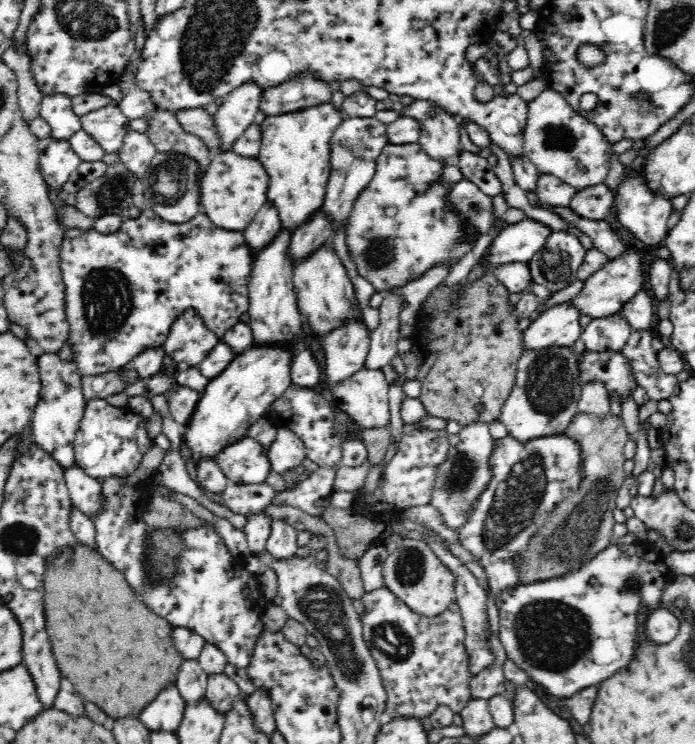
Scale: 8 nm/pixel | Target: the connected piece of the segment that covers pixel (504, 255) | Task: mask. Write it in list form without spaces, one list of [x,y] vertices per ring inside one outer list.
[[[530,217],[504,226],[491,243],[486,254],[488,270],[508,263],[526,263],[544,247],[553,230],[550,226]]]

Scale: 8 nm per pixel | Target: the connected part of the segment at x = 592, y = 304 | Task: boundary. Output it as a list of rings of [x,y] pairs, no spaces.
[[[627,249],[624,254],[608,261],[606,266],[583,280],[582,290],[569,300],[569,304],[579,312],[584,322],[618,313],[625,302],[642,289],[642,282],[644,282],[642,264],[645,263],[642,259],[642,252],[644,251]]]

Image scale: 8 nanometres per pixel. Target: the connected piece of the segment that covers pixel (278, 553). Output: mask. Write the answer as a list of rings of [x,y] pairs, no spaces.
[[[272,520],[270,538],[266,542],[266,552],[276,560],[290,560],[296,556],[298,542],[297,532],[290,521]]]

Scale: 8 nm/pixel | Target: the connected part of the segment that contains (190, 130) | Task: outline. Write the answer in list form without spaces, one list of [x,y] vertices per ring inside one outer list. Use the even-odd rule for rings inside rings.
[[[204,108],[176,110],[173,114],[186,133],[202,138],[208,148],[218,147],[218,135],[214,131],[214,121]]]

